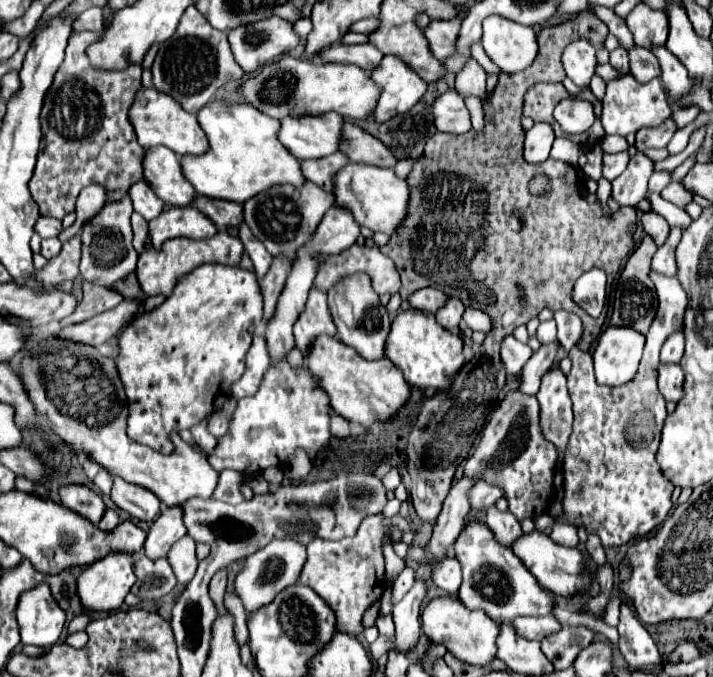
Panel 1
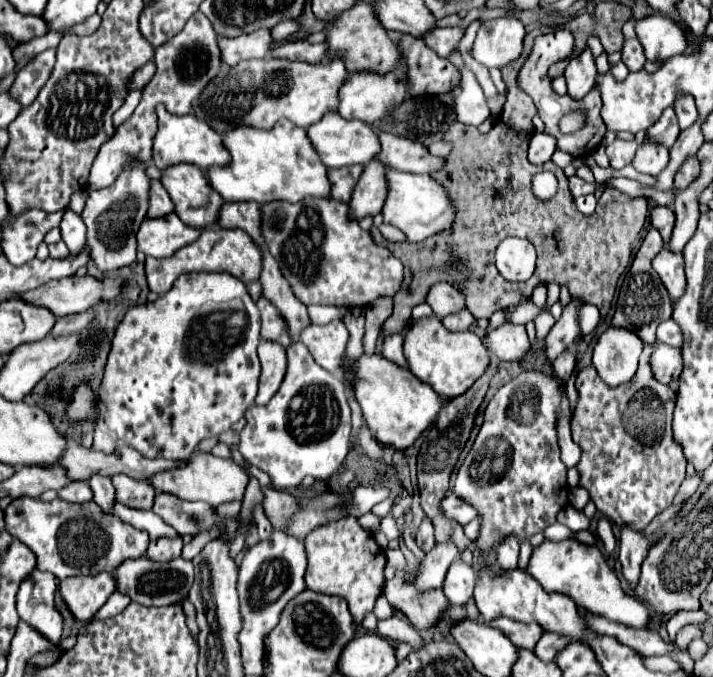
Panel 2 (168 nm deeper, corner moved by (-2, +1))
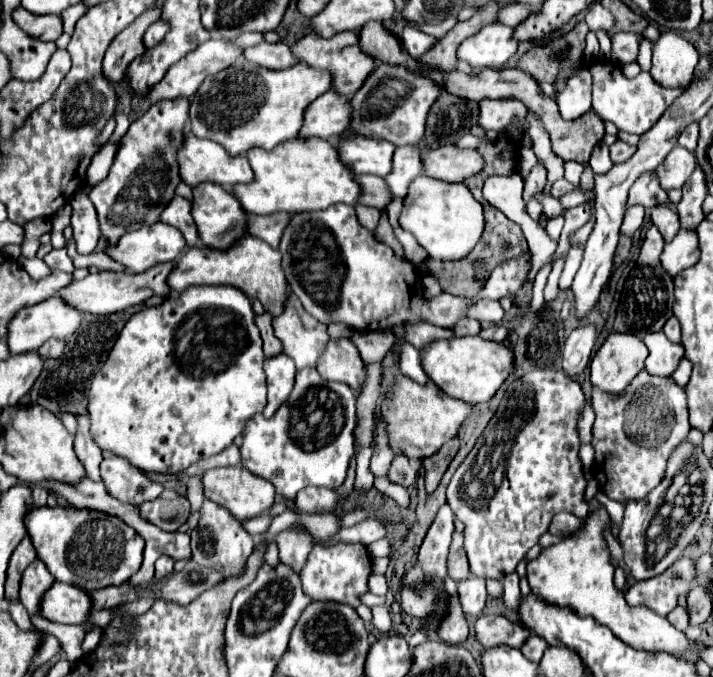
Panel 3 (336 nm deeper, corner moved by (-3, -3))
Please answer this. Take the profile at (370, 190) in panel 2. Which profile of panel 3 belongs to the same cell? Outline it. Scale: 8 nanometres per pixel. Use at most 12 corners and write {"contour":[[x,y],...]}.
{"contour":[[418,146],[396,148],[384,176],[392,198],[404,198],[422,174]]}

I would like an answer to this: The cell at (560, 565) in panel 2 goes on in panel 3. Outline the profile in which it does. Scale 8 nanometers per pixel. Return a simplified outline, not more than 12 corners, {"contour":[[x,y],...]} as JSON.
{"contour":[[604,506],[530,560],[532,592],[592,616],[632,648],[692,642],[614,586]]}

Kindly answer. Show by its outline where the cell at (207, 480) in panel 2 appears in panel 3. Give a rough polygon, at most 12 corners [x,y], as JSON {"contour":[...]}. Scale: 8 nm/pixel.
{"contour":[[242,466],[202,474],[204,496],[236,520],[274,504],[268,480]]}

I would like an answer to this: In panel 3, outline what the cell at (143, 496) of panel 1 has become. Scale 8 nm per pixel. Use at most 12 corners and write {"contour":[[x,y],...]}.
{"contour":[[118,456],[100,472],[108,492],[140,506],[156,500],[162,484],[150,482]]}

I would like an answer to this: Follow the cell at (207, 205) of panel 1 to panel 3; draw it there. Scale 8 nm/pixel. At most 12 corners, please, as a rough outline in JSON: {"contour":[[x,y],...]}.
{"contour":[[288,212],[248,214],[246,232],[278,248]]}

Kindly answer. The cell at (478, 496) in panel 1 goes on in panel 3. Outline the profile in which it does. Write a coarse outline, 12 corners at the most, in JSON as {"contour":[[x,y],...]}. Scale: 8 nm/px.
{"contour":[[440,506],[406,574],[400,606],[426,616],[446,594],[454,512]]}

